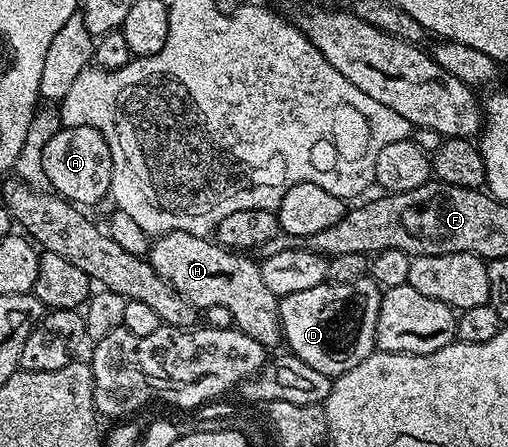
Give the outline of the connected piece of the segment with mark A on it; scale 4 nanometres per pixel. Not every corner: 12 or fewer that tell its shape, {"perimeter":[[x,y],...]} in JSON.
{"perimeter":[[94,126],[46,144],[47,187],[77,206],[112,190],[110,146]]}

